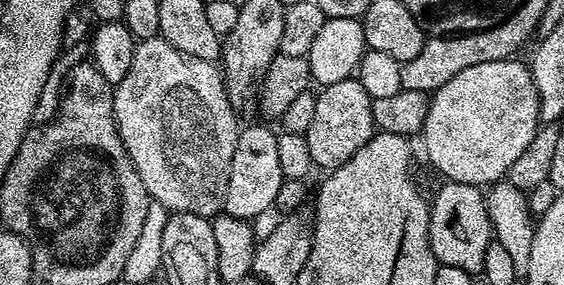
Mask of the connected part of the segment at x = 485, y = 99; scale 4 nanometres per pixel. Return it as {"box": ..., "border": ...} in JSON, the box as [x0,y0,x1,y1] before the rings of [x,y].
{"box":[422,59,541,187],"border":[[[520,59],[491,61],[490,63],[478,63],[478,67],[466,67],[466,71],[458,71],[458,75],[454,75],[454,79],[450,79],[450,83],[446,83],[431,94],[428,102],[428,114],[424,120],[422,138],[424,137],[424,149],[428,152],[428,161],[441,173],[441,178],[477,187],[488,187],[507,174],[510,163],[514,163],[514,159],[518,159],[518,155],[522,155],[523,149],[530,144],[530,139],[534,139],[536,130],[540,128],[541,124],[540,96],[534,87],[531,68],[525,62],[523,65]]]}

